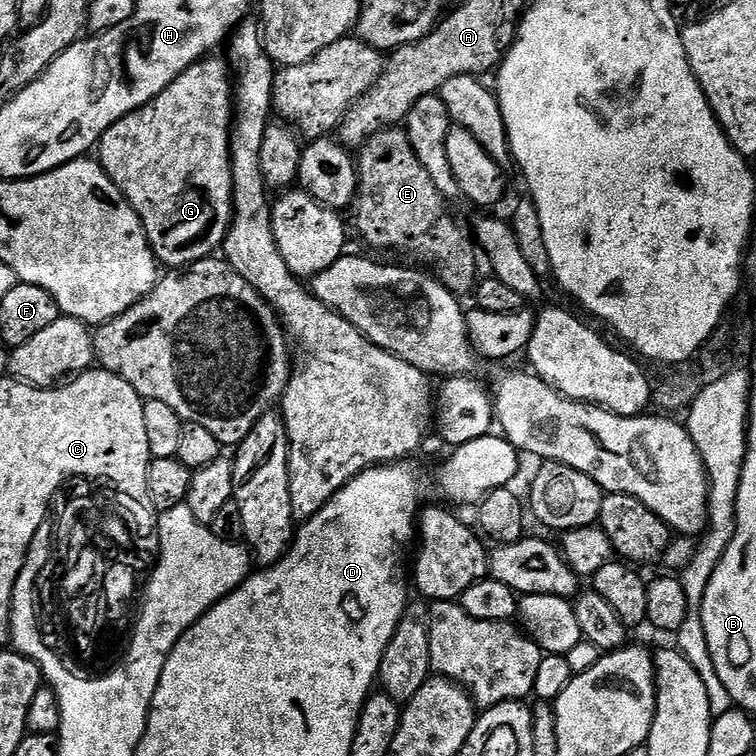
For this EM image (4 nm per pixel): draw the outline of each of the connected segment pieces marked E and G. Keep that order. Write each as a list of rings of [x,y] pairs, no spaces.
[[[403,127],[387,128],[374,134],[374,138],[370,138],[370,142],[366,142],[358,150],[358,199],[354,204],[354,213],[356,212],[356,228],[360,231],[361,238],[372,248],[381,248],[384,252],[401,252],[402,255],[417,260],[412,261],[417,265],[433,264],[440,283],[449,288],[453,296],[464,298],[478,283],[478,248],[473,237],[469,233],[467,236],[456,225],[448,208],[451,208],[449,201],[444,199],[438,186],[430,182],[430,174],[426,174],[422,162],[418,162],[418,154],[414,154],[414,146],[410,146],[407,131]]]
[[[205,58],[199,60],[197,64],[191,64],[186,71],[178,74],[178,78],[174,78],[174,82],[170,82],[170,86],[166,86],[166,90],[162,90],[162,94],[158,94],[150,102],[146,102],[146,106],[126,114],[114,126],[107,128],[104,137],[98,141],[99,164],[116,183],[118,190],[128,199],[130,206],[140,215],[154,256],[168,270],[183,270],[190,264],[209,259],[215,253],[212,251],[215,248],[217,251],[223,245],[224,239],[228,236],[228,228],[232,225],[232,150],[230,137],[234,123],[234,80],[230,75],[229,65],[223,59],[221,59],[222,61],[212,59],[216,58]]]

